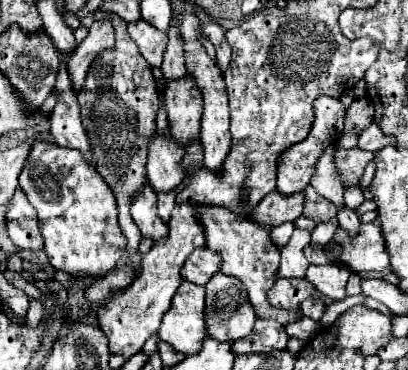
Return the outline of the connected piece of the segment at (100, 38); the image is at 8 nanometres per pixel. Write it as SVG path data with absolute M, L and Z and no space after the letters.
M110 18L108 20L96 20L92 24L92 28L88 30L86 40L78 46L78 50L74 50L74 58L70 58L70 62L68 62L68 70L70 70L70 76L72 76L72 82L74 82L74 90L82 88L82 82L86 80L86 74L88 74L92 60L100 52L114 48L114 42L116 42L116 36L114 36L112 20Z

